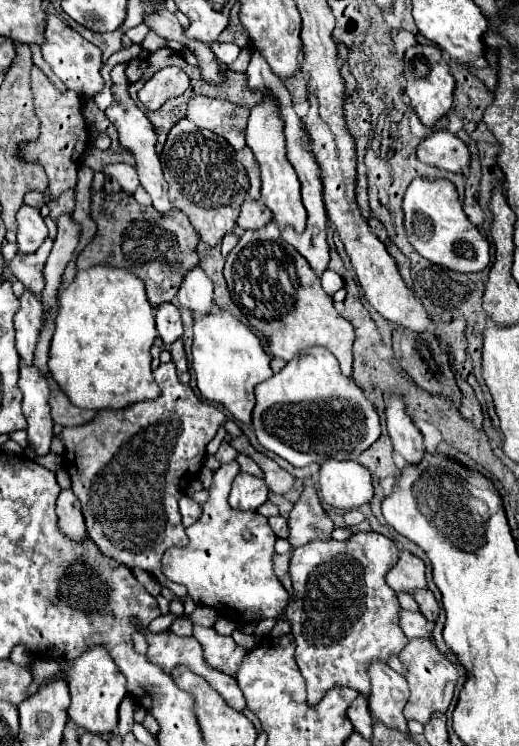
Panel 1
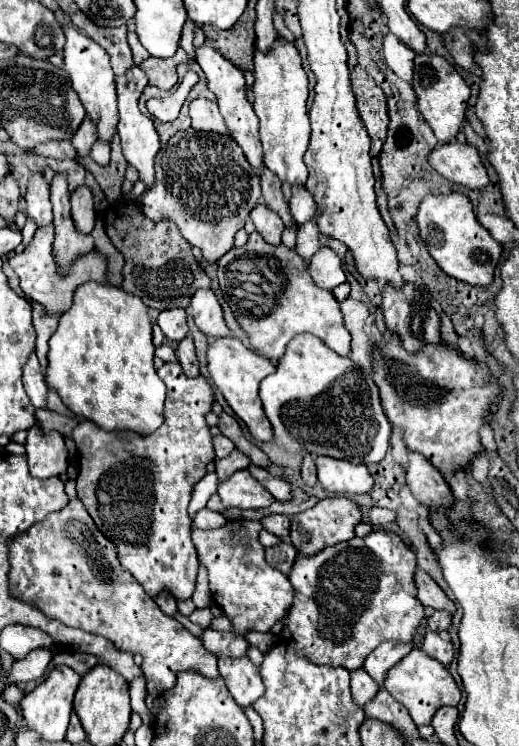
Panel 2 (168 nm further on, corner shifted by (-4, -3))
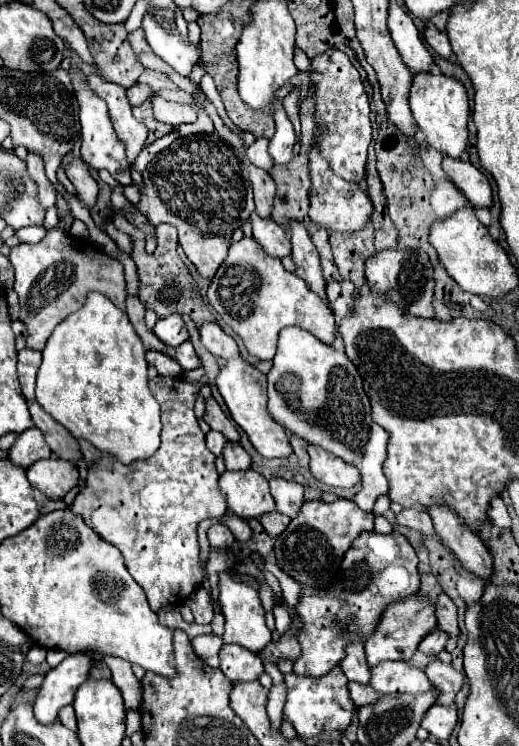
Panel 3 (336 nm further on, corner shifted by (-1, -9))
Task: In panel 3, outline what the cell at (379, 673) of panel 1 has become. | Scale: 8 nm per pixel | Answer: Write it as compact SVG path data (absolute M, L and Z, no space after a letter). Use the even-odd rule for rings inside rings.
M418 592L412 594L410 598L392 602L378 620L378 626L374 630L374 634L370 634L370 638L364 644L364 652L366 652L366 660L370 666L376 666L382 660L394 660L394 658L412 658L418 644L422 642L422 638L426 638L426 634L430 634L430 630L436 628L436 614L434 614L434 604L428 602L428 598Z

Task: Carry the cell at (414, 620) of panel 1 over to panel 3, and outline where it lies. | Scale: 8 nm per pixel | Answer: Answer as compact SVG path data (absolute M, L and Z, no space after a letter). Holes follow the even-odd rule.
M432 660L426 668L426 676L428 680L440 690L440 692L452 692L458 694L462 684L464 684L464 676L460 672L456 672L452 668L452 664L442 662L442 660Z

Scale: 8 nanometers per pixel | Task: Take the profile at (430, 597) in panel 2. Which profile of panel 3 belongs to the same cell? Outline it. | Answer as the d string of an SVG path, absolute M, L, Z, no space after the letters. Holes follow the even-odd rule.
M440 594L436 600L436 618L438 618L438 628L442 628L452 640L458 640L460 628L456 618L456 606L446 594Z

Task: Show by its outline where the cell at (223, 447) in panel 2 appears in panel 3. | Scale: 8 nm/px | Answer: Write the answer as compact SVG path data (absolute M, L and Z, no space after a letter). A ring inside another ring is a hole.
M210 430L210 432L206 434L206 446L212 450L212 454L220 456L220 454L222 454L222 448L224 448L224 444L226 444L226 438L224 438L220 432L214 432L214 430Z

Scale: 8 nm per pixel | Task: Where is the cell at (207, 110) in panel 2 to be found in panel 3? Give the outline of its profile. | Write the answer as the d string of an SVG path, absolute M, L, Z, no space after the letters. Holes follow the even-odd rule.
M158 94L150 96L152 102L152 112L154 118L162 124L170 124L170 126L180 126L184 122L196 122L196 112L190 106L182 106L176 102L168 102L164 98L160 98Z

